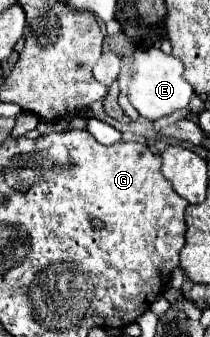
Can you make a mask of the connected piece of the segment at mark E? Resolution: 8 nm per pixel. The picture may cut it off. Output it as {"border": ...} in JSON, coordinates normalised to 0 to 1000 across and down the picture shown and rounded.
{"border":[[[762,148],[762,178],[695,178],[695,226],[638,226],[629,249],[619,249],[619,303],[629,315],[667,332],[667,344],[705,350],[705,356],[752,356],[771,344],[800,344],[838,326],[895,320],[895,297],[924,279],[914,255],[886,243],[876,231],[876,196],[848,172],[771,160]]]}

